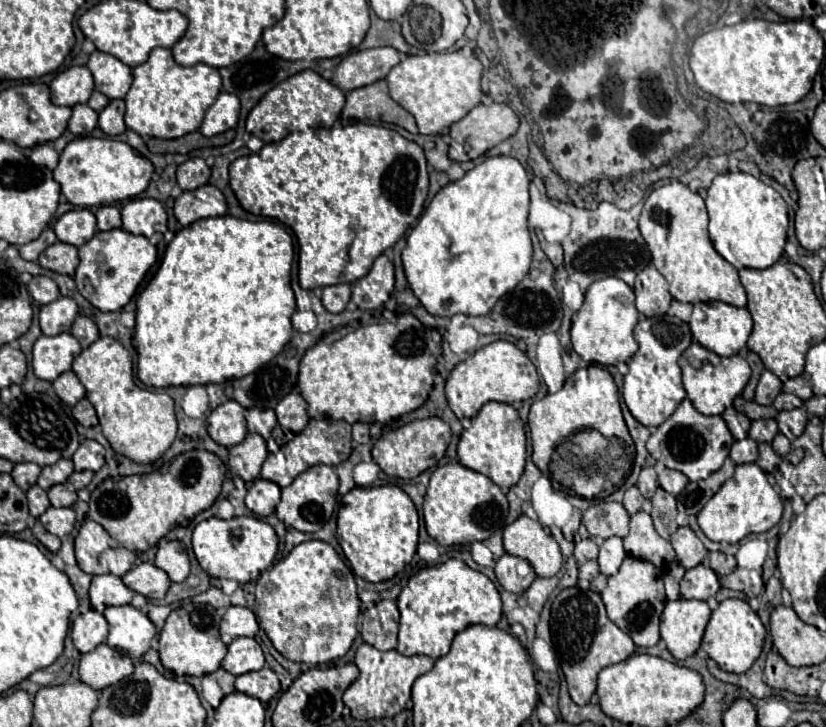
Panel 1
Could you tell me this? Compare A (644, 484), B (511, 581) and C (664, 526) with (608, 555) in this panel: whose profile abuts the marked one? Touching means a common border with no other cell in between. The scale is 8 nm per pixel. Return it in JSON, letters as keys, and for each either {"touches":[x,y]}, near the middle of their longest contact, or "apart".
{"A":"apart","B":"apart","C":"apart"}

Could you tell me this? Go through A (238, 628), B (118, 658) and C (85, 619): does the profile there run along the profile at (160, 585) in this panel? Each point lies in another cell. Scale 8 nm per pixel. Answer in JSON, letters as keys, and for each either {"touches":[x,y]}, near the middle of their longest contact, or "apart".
{"A":"apart","B":"apart","C":"apart"}

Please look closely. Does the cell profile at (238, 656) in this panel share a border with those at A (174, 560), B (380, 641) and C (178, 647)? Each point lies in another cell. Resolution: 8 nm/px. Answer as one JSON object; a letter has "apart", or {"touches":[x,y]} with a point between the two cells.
{"A":"apart","B":"apart","C":{"touches":[224,656]}}

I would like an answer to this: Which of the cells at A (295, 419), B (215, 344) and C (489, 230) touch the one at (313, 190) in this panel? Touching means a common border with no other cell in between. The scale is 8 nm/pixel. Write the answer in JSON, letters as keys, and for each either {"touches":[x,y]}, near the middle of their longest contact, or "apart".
{"A":"apart","B":{"touches":[278,222]},"C":{"touches":[418,219]}}

